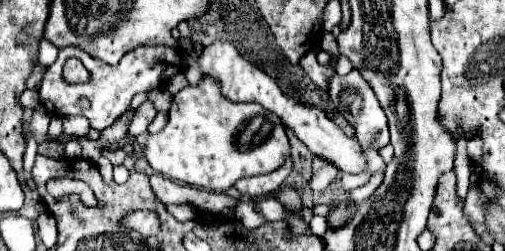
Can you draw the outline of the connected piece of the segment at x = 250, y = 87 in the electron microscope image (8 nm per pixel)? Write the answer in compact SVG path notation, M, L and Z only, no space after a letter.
M216 40L204 48L198 56L198 66L204 76L214 78L220 84L222 94L232 102L258 102L266 110L274 112L286 128L290 128L308 148L312 154L318 154L330 162L334 162L344 172L362 172L366 160L362 156L362 148L356 138L348 138L318 106L302 104L294 96L280 90L278 82L270 78L264 70L248 62L228 40Z

